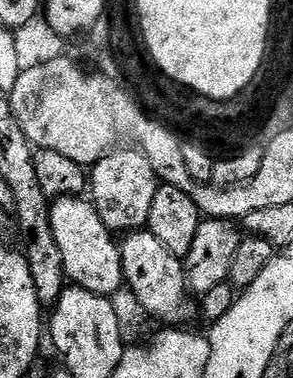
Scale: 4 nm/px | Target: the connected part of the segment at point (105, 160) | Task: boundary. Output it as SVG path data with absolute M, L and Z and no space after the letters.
M119 147L106 154L92 166L88 173L88 197L94 202L100 219L118 235L141 230L146 225L148 211L152 211L152 199L160 182L154 176L152 163L133 147Z

